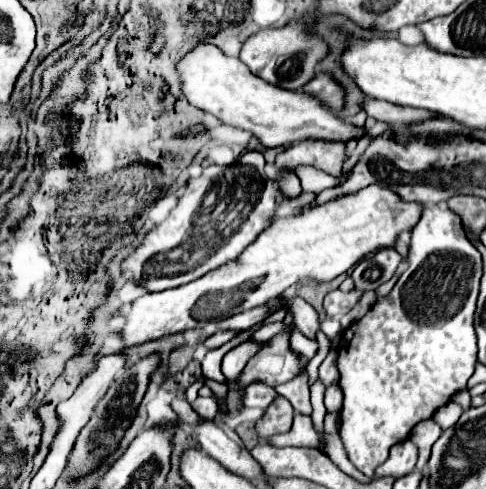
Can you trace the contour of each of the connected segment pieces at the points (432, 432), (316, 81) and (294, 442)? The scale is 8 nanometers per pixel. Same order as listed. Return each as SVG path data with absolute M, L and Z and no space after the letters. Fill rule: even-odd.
M424 420L424 422L420 422L420 424L416 424L412 428L412 432L410 432L408 438L418 448L418 462L416 462L416 470L414 472L422 472L424 470L424 464L430 458L432 444L440 438L440 434L442 434L442 430L440 430L440 426L434 420Z
M318 72L316 78L312 78L306 86L304 86L304 92L308 94L314 94L316 98L322 98L324 104L332 110L342 110L344 108L344 98L346 98L346 92L344 88L332 78L332 74L328 72Z
M298 412L294 414L292 430L284 436L274 436L270 440L272 446L306 446L306 448L316 448L318 442L320 442L320 436L312 426L312 418Z

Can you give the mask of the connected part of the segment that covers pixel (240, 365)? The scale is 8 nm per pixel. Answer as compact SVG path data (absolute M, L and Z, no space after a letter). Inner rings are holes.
M244 342L236 348L232 348L226 356L224 356L224 376L226 378L238 378L238 374L244 370L246 362L258 352L262 342Z

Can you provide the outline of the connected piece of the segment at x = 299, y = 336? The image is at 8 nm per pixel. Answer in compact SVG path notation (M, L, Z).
M294 332L294 334L292 334L292 348L298 350L300 354L304 354L304 356L310 360L310 358L314 358L316 352L318 352L318 343L304 336L302 332Z

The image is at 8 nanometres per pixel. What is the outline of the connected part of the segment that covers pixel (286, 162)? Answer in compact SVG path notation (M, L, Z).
M304 140L300 144L294 144L290 150L282 152L274 166L296 170L296 166L316 166L324 170L326 174L340 178L342 176L342 164L344 164L344 144L340 142L324 142L324 140Z

